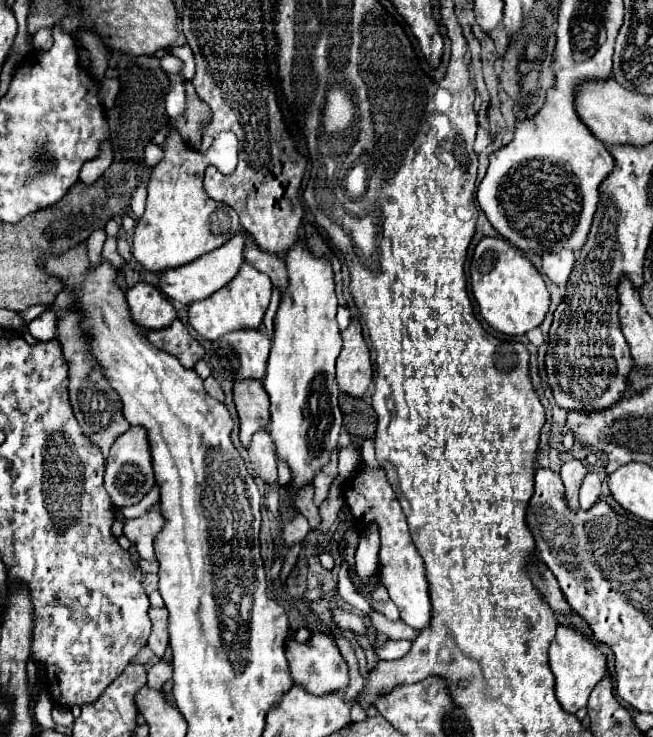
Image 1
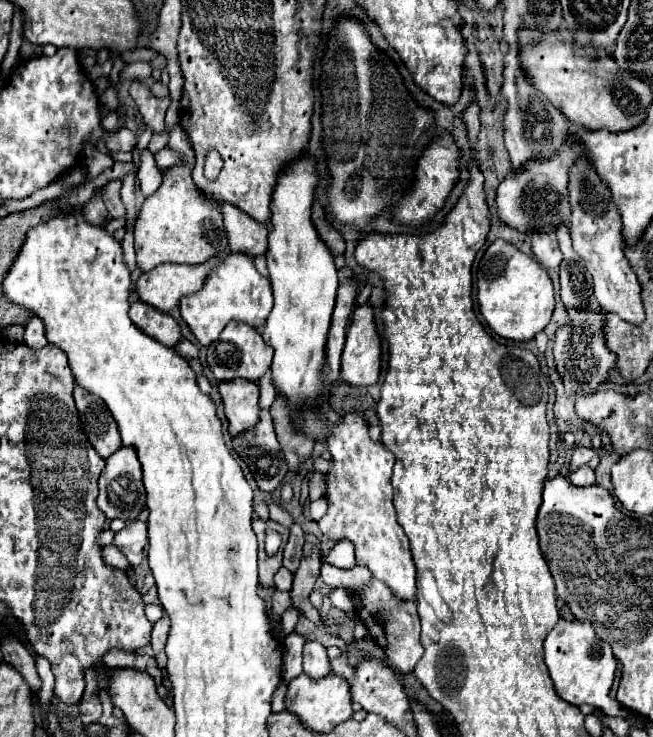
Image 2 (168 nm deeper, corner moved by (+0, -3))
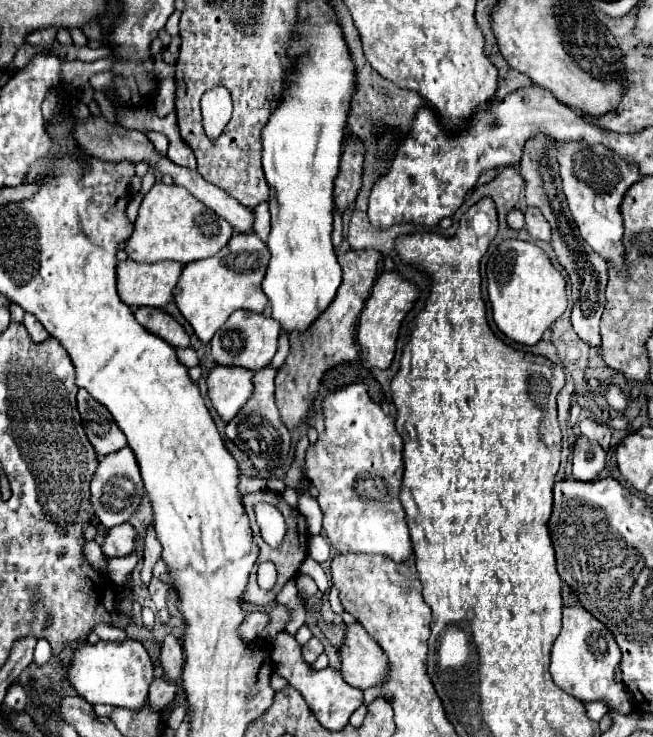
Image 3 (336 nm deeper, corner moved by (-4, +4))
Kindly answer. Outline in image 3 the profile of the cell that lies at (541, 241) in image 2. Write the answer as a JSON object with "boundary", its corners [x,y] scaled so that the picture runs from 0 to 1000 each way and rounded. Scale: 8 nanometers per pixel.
{"boundary":[[[809,281],[802,292],[806,292],[806,313],[812,316],[812,322],[842,330],[845,313],[842,313],[842,303],[833,297],[830,286],[824,281]]]}

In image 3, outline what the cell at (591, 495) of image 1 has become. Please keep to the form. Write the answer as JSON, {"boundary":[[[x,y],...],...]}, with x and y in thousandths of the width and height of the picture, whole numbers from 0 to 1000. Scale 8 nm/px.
{"boundary":[[[882,593],[879,623],[876,623],[876,647],[888,653],[907,653],[925,636],[928,615],[916,601],[897,598],[894,593]]]}

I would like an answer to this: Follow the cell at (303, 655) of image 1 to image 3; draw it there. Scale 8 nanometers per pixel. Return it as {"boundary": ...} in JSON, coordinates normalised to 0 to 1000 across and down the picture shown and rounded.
{"boundary":[[[478,864],[469,875],[462,875],[462,889],[466,889],[469,900],[481,900],[493,889],[493,883],[496,883],[496,878],[493,878],[490,867],[484,867],[484,864]]]}

